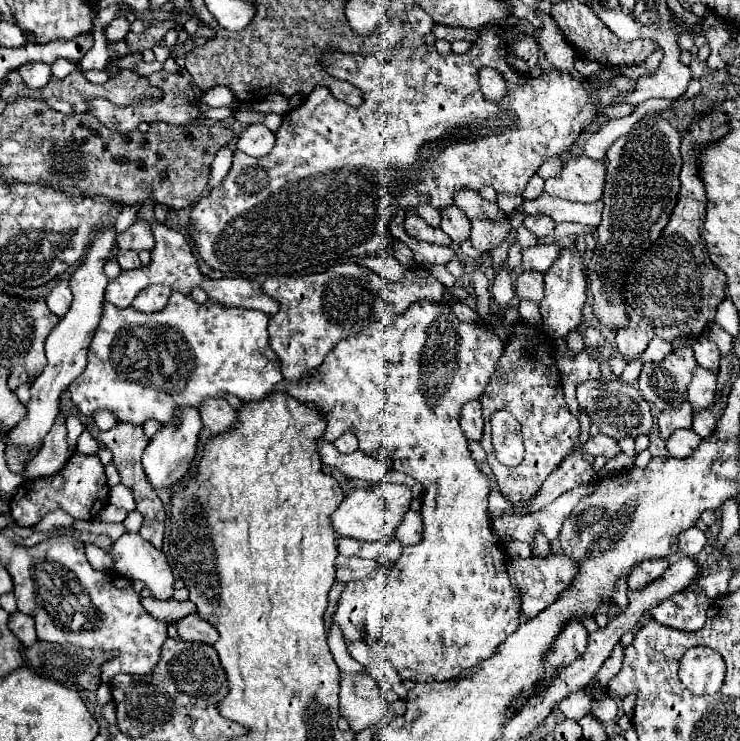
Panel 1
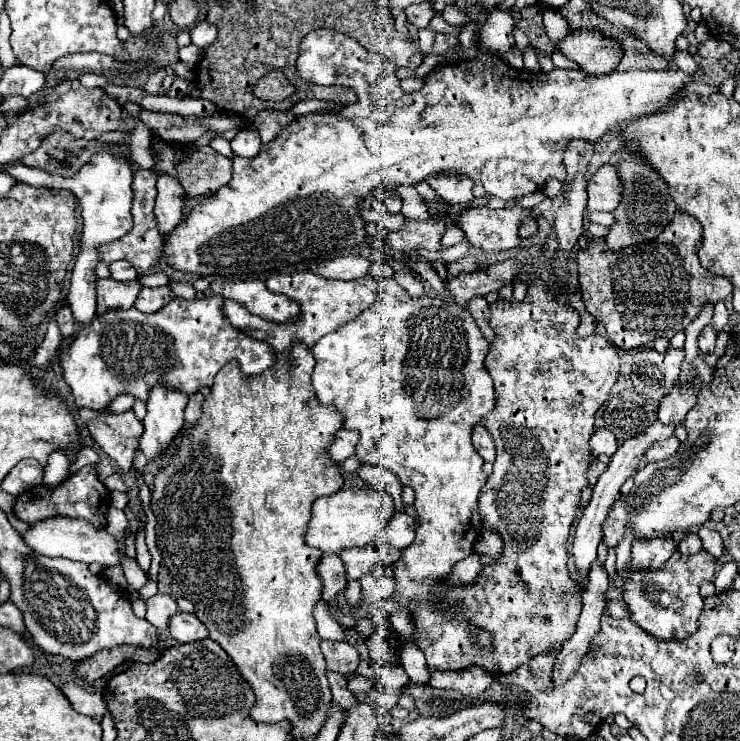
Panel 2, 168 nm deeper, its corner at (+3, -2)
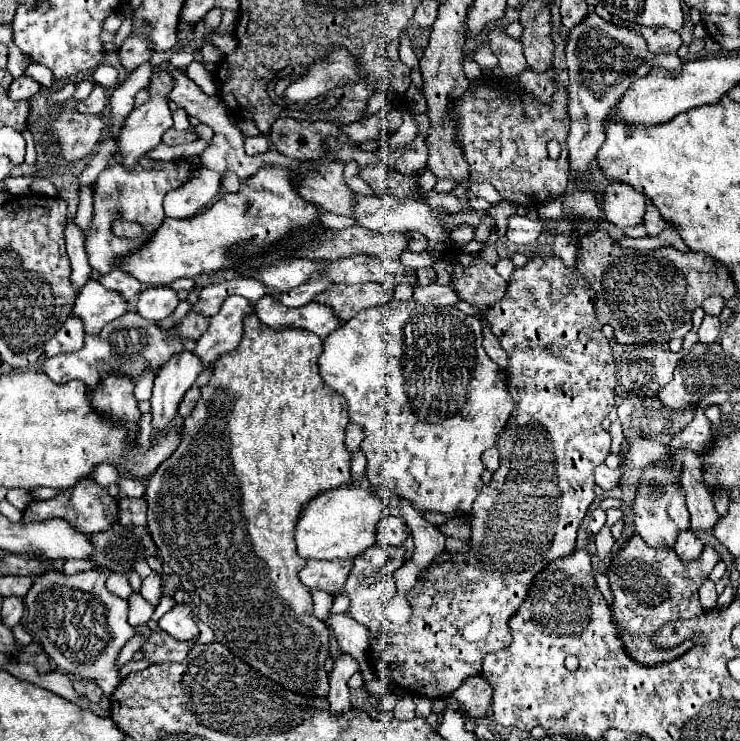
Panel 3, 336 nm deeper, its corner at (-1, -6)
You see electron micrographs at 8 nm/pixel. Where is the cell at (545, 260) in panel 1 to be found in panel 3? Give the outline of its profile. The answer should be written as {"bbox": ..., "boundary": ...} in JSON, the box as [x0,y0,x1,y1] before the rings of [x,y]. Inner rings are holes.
{"bbox":[414,282,460,306],"boundary":[[[436,282],[428,286],[416,286],[414,288],[414,300],[422,304],[434,304],[434,306],[454,306],[460,302],[458,292],[454,286],[440,286]]]}

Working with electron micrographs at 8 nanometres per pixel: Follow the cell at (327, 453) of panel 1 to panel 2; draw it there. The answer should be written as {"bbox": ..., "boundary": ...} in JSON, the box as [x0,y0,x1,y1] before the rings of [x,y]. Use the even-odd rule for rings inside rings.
{"bbox":[358,464,404,510],"boundary":[[[364,464],[358,470],[360,478],[368,484],[372,484],[374,488],[390,494],[394,498],[394,508],[396,510],[404,510],[404,502],[402,502],[402,484],[398,480],[398,476],[394,476],[390,470],[386,468],[378,468],[374,464]]]}

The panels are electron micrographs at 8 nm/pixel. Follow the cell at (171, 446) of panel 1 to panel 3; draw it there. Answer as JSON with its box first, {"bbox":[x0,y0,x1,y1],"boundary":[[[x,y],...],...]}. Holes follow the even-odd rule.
{"bbox":[152,352,204,432],"boundary":[[[182,352],[174,362],[168,362],[162,368],[162,374],[154,378],[152,390],[152,428],[162,432],[170,426],[172,418],[178,414],[178,404],[184,398],[186,390],[196,384],[198,374],[204,370],[202,360],[192,352]]]}

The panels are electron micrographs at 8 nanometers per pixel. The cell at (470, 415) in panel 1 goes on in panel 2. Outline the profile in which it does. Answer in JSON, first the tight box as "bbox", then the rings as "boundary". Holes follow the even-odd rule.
{"bbox":[472,426,496,462],"boundary":[[[476,426],[476,428],[474,428],[472,444],[474,444],[474,448],[478,450],[478,454],[480,454],[486,462],[492,462],[492,460],[494,460],[494,456],[496,456],[496,446],[494,446],[492,436],[484,430],[484,426]]]}

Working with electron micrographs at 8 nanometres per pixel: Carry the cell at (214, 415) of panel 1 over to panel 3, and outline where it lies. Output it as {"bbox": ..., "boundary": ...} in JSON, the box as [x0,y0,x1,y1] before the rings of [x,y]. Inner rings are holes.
{"bbox":[178,386,200,418],"boundary":[[[192,386],[192,388],[184,394],[184,398],[182,398],[180,408],[178,408],[178,414],[180,414],[182,418],[186,418],[186,416],[194,410],[198,398],[200,398],[200,388],[198,388],[198,386]]]}

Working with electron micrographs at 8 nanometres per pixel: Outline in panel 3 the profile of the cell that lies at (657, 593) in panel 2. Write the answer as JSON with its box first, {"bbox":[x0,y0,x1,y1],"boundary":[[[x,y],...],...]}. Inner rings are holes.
{"bbox":[608,536,720,664],"boundary":[[[632,536],[622,552],[612,560],[608,578],[614,592],[612,618],[620,626],[620,634],[628,654],[642,664],[668,662],[690,650],[694,644],[705,644],[702,635],[693,635],[680,646],[662,650],[654,644],[654,634],[672,620],[690,620],[704,612],[698,600],[698,586],[708,578],[712,568],[718,564],[720,554],[712,546],[704,546],[702,556],[694,562],[682,562],[674,550],[654,550],[642,542],[642,538]]]}

